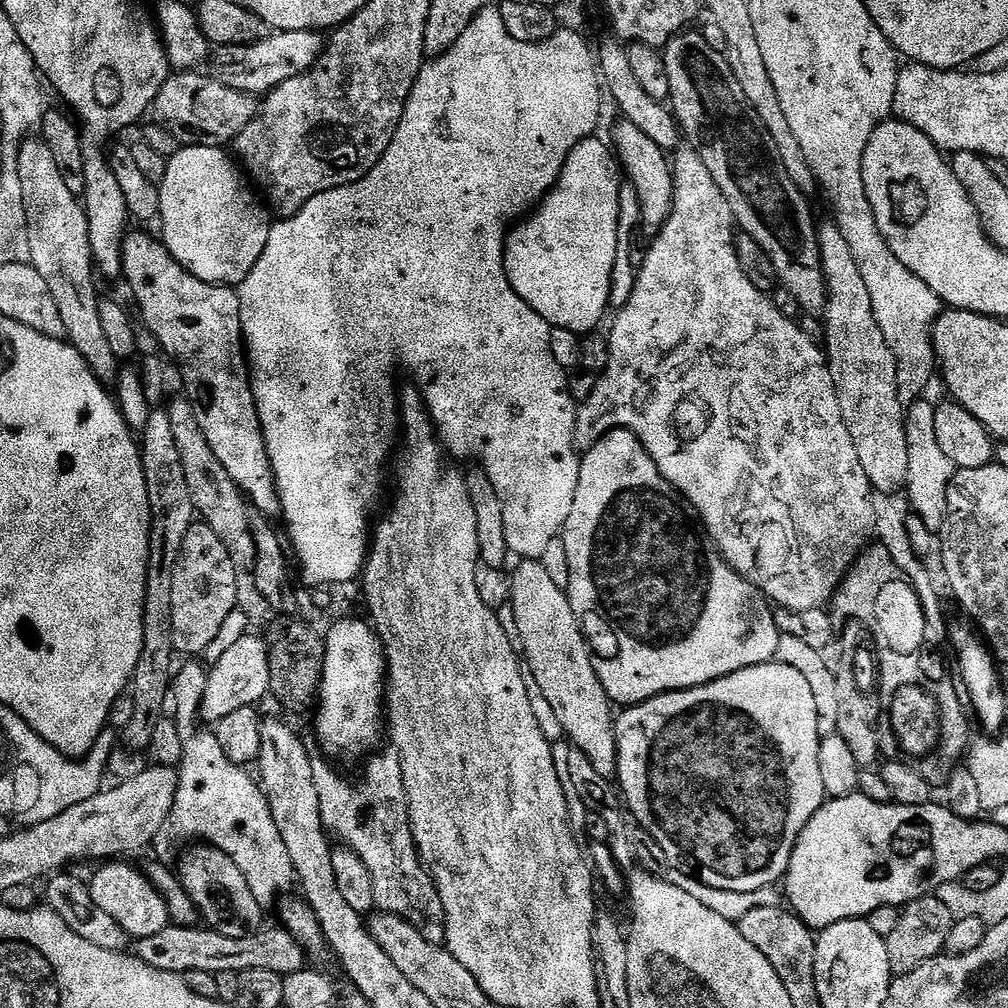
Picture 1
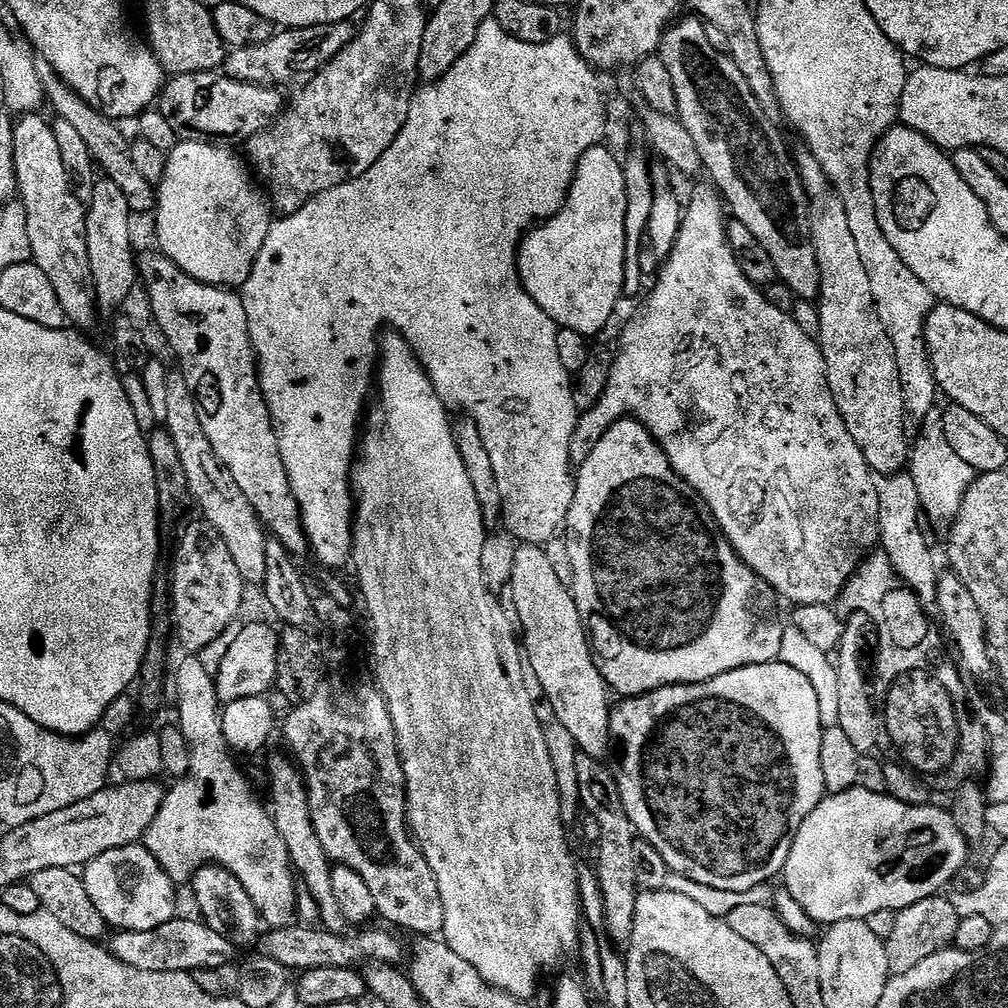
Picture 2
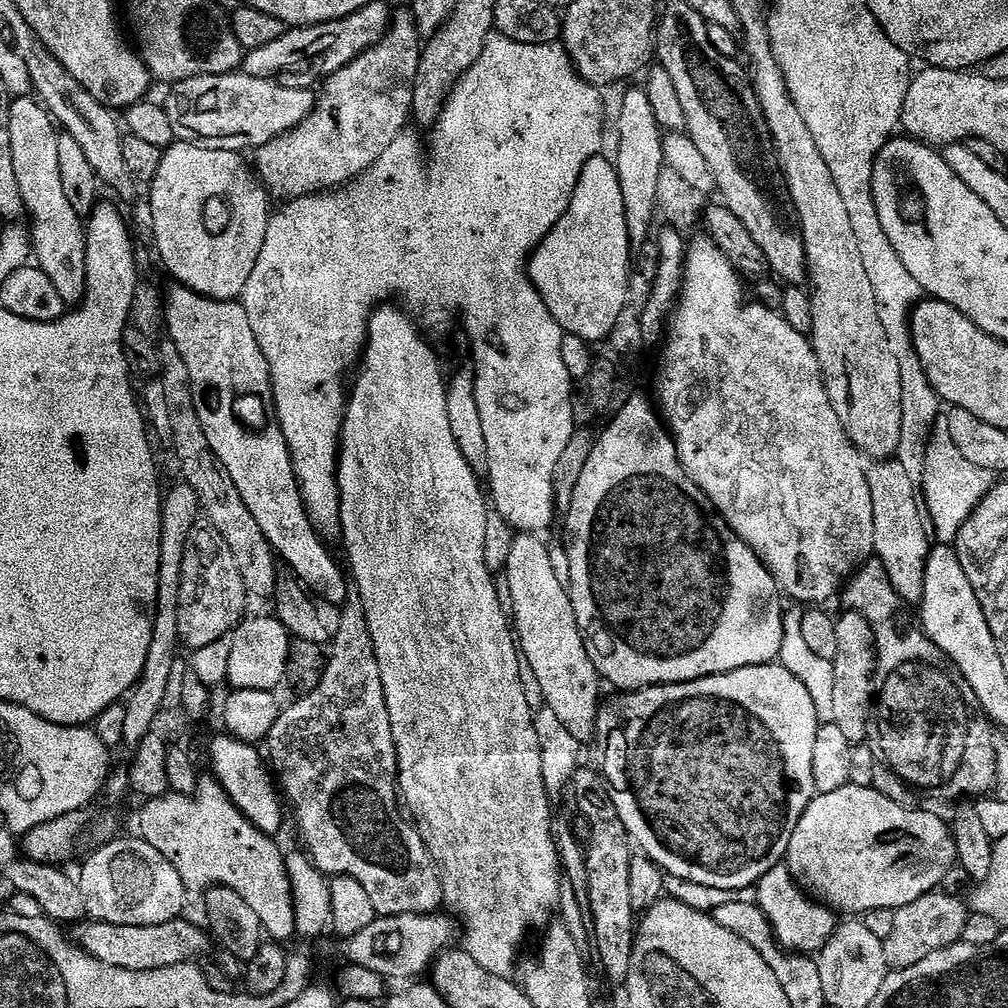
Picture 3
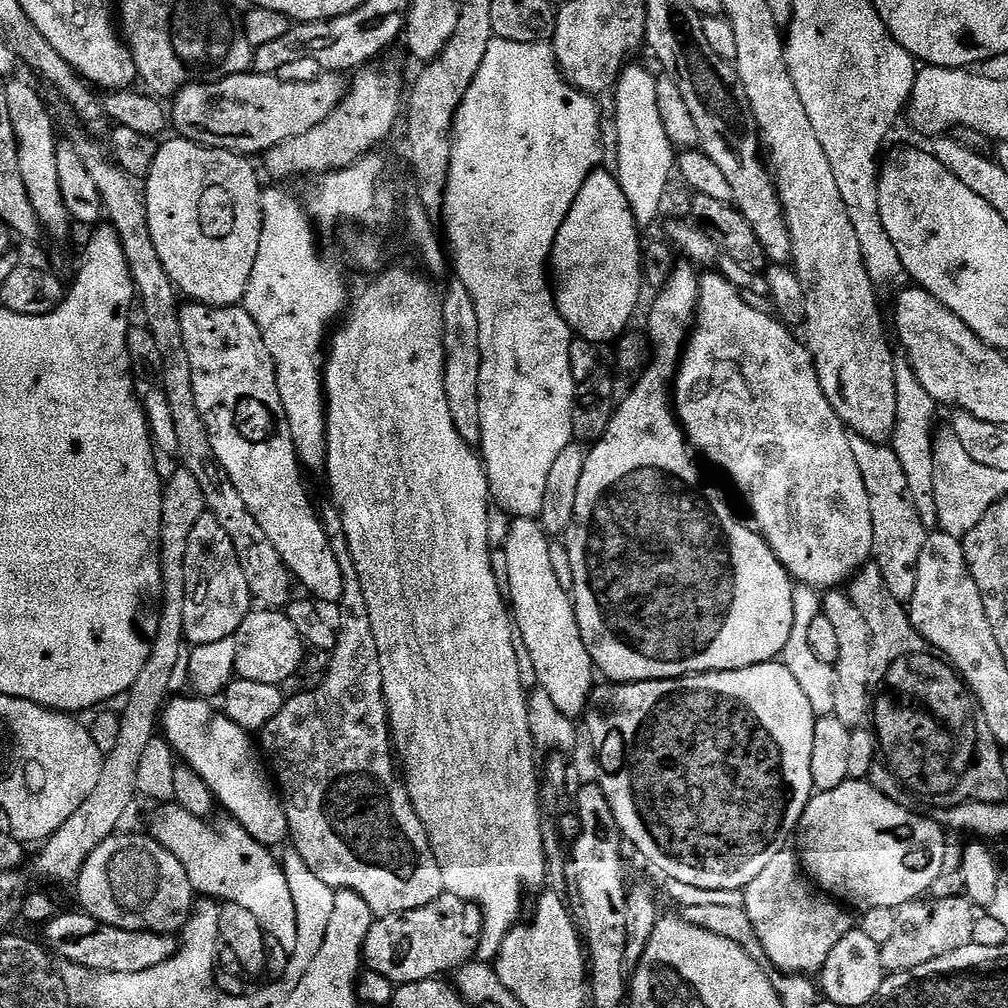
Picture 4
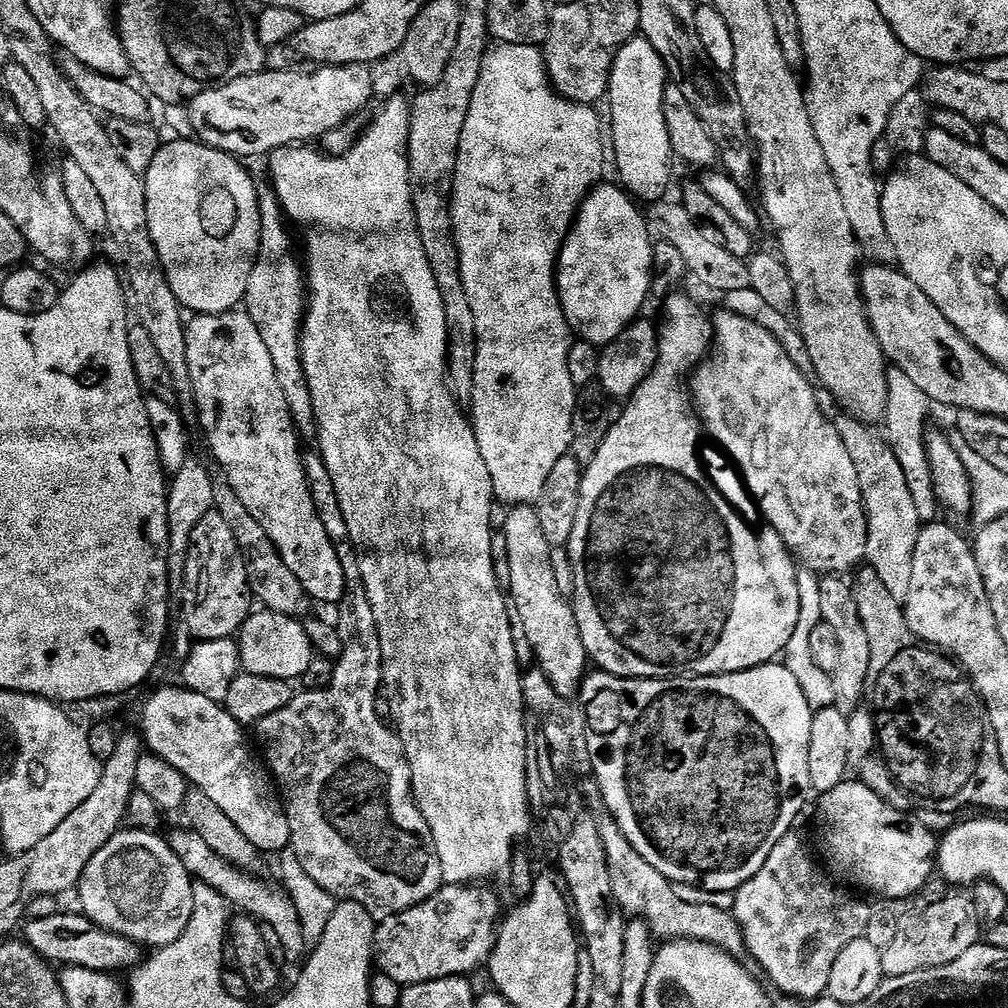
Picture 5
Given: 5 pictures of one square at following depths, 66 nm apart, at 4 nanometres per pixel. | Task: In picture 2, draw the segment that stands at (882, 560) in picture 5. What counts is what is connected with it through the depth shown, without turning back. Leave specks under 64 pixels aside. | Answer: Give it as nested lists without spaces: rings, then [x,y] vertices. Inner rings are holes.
[[[905,470],[896,473],[895,476],[877,479],[876,489],[878,490],[878,510],[880,511],[879,547],[890,558],[899,583],[917,597],[920,607],[924,610],[935,609],[938,567],[936,568],[935,562],[932,561],[932,552],[928,549],[929,537],[926,532],[926,537],[924,537],[924,532],[920,529],[922,513],[918,486],[914,486],[912,473]]]

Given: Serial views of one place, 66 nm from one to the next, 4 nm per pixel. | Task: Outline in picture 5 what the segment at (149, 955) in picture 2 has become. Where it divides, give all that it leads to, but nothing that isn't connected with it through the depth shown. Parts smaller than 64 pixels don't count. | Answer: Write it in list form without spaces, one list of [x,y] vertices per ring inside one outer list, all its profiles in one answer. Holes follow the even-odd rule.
[[[67,910],[58,911],[46,918],[29,919],[23,925],[23,932],[23,939],[27,944],[39,956],[56,966],[71,966],[118,974],[122,968],[131,970],[137,967],[142,960],[142,955],[140,956],[141,945],[122,934],[99,928],[97,924],[83,914],[75,916],[74,913],[67,912]]]

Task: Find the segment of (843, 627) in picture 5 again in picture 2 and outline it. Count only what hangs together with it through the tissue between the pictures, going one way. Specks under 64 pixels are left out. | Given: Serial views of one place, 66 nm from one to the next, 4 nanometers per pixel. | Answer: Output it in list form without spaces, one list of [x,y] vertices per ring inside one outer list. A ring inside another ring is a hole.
[[[852,618],[845,623],[839,647],[834,652],[834,663],[838,670],[838,727],[849,736],[854,750],[872,754],[877,751],[876,739],[882,736],[882,724],[878,719],[877,701],[870,691],[869,673],[868,676],[864,673],[864,632],[859,622],[859,619]]]

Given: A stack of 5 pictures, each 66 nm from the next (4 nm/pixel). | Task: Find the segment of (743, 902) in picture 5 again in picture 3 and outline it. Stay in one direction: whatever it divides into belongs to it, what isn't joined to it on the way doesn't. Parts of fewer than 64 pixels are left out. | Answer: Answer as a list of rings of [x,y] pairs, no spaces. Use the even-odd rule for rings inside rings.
[[[787,867],[771,868],[767,874],[755,885],[757,890],[756,903],[759,904],[762,914],[772,923],[772,933],[785,952],[793,954],[819,954],[826,942],[833,936],[838,927],[837,913],[831,908],[809,898],[803,888],[799,888],[796,879],[788,872]]]

